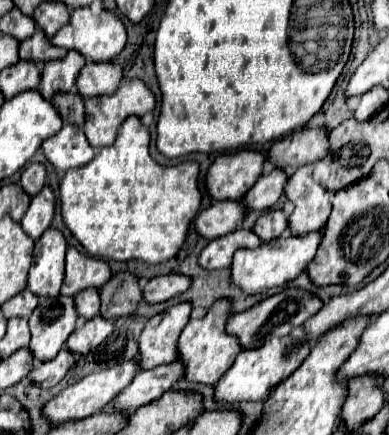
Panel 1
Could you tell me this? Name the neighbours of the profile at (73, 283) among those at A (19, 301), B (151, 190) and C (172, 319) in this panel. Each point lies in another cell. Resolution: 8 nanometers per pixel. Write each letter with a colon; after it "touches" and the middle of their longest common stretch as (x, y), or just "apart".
A: apart
B: touches (97, 257)
C: apart

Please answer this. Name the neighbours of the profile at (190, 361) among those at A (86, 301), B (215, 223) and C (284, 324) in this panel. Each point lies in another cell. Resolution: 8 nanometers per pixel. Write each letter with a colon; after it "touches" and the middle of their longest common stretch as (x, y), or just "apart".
A: apart
B: apart
C: touches (232, 335)

